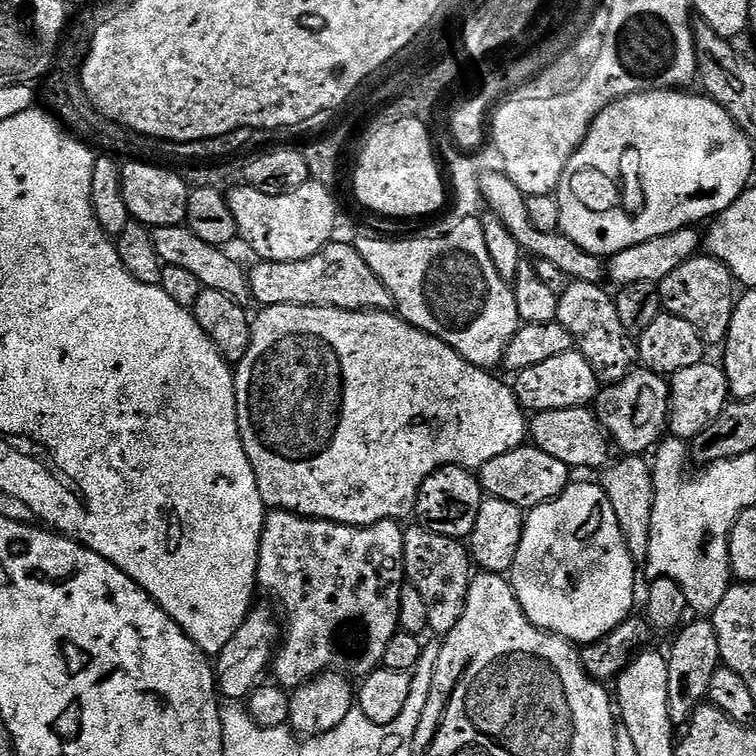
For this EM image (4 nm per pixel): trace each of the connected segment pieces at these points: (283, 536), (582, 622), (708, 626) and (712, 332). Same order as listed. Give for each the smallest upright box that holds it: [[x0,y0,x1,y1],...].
[[256,510,406,690],[510,482,638,646],[667,618,721,725],[660,254,738,345]]

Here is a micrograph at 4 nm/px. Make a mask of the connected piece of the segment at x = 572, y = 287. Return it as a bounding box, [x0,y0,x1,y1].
[556,280,638,385]

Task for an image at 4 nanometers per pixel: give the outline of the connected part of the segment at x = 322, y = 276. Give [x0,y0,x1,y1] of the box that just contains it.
[248,243,393,312]

